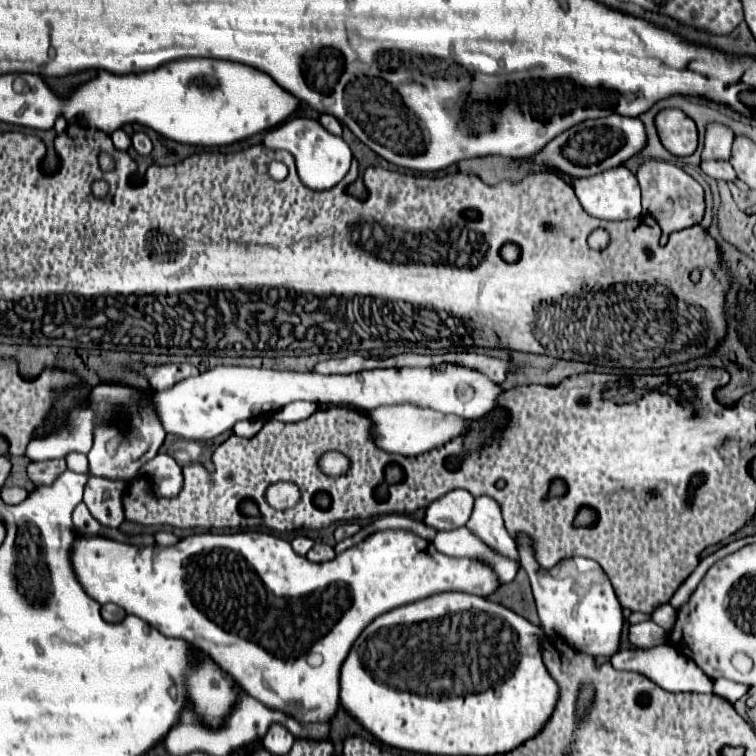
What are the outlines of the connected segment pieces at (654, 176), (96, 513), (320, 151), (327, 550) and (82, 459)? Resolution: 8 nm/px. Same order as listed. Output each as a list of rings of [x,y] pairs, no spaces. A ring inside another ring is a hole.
[[[646,160],[644,164],[640,164],[638,182],[642,188],[644,214],[650,214],[666,234],[670,234],[678,228],[690,228],[702,220],[704,208],[706,208],[704,206],[704,190],[682,168],[678,168],[670,162],[666,164],[660,160]]]
[[[90,476],[84,488],[84,504],[100,524],[118,528],[124,520],[124,510],[122,510],[124,490],[126,482],[122,480],[106,480]]]
[[[312,118],[286,120],[284,124],[276,126],[266,134],[264,144],[272,150],[288,150],[296,160],[300,180],[312,190],[334,188],[346,176],[352,162],[352,152],[348,144],[342,138],[330,134],[318,120],[312,120]]]
[[[314,544],[306,554],[306,558],[312,562],[326,562],[326,560],[332,560],[334,556],[336,556],[336,552],[328,544]]]
[[[72,452],[66,456],[66,462],[68,462],[68,468],[72,472],[82,472],[82,474],[88,474],[88,458],[84,454],[78,454],[78,452]]]

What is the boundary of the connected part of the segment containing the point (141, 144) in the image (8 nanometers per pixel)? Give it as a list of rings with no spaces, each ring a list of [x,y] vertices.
[[[134,132],[132,134],[132,146],[136,148],[138,154],[150,154],[152,152],[152,142],[146,132]]]

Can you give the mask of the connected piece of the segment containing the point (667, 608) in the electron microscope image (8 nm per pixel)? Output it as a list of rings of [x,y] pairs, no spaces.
[[[664,604],[660,606],[654,614],[652,614],[652,620],[662,626],[666,632],[670,632],[670,628],[674,628],[674,620],[676,620],[676,610],[670,606],[670,604]]]

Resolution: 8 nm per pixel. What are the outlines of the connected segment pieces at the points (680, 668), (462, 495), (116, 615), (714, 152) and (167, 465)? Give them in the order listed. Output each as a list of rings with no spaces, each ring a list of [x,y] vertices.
[[[660,644],[648,650],[636,648],[636,650],[622,650],[616,652],[610,658],[610,664],[616,670],[632,670],[632,672],[640,672],[640,674],[648,674],[652,682],[656,682],[658,686],[662,686],[668,692],[712,692],[714,682],[694,664],[694,660],[682,656],[674,646],[670,644]]]
[[[456,488],[428,506],[424,522],[436,530],[460,528],[468,522],[472,508],[474,508],[474,496],[468,490]]]
[[[104,604],[102,610],[100,610],[100,614],[102,614],[102,618],[106,622],[120,622],[126,616],[126,612],[122,608],[118,608],[116,604]]]
[[[710,122],[706,126],[706,138],[704,138],[704,150],[702,150],[702,160],[728,160],[730,158],[730,148],[732,148],[734,132],[720,122]]]
[[[158,454],[140,468],[140,476],[148,478],[158,498],[174,498],[182,490],[182,468],[168,454]]]

